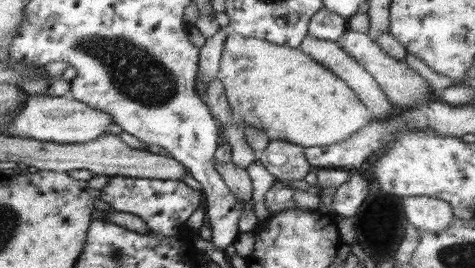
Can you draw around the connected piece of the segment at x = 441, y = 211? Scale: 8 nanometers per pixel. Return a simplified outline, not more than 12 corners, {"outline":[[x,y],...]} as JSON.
{"outline":[[406,196],[404,216],[420,232],[447,230],[453,206]]}

